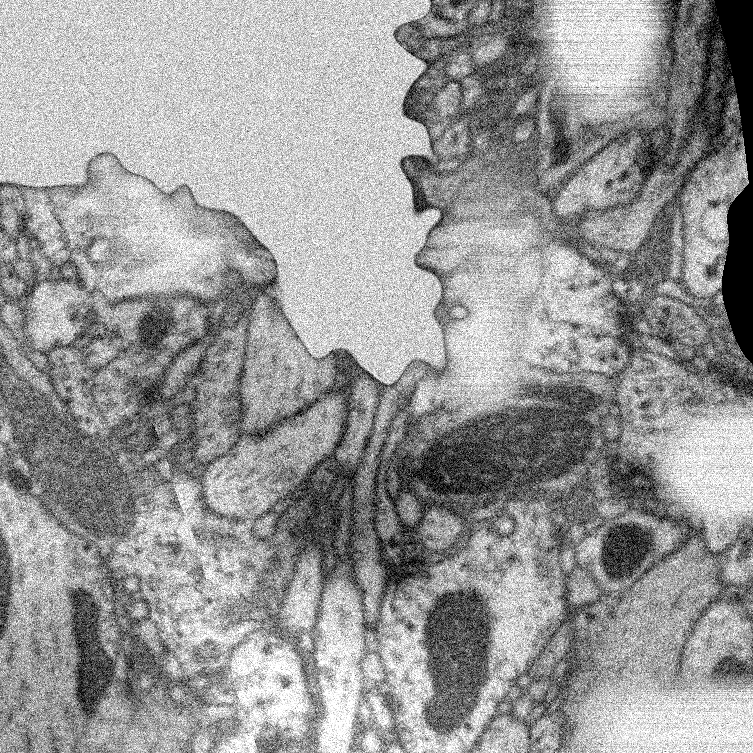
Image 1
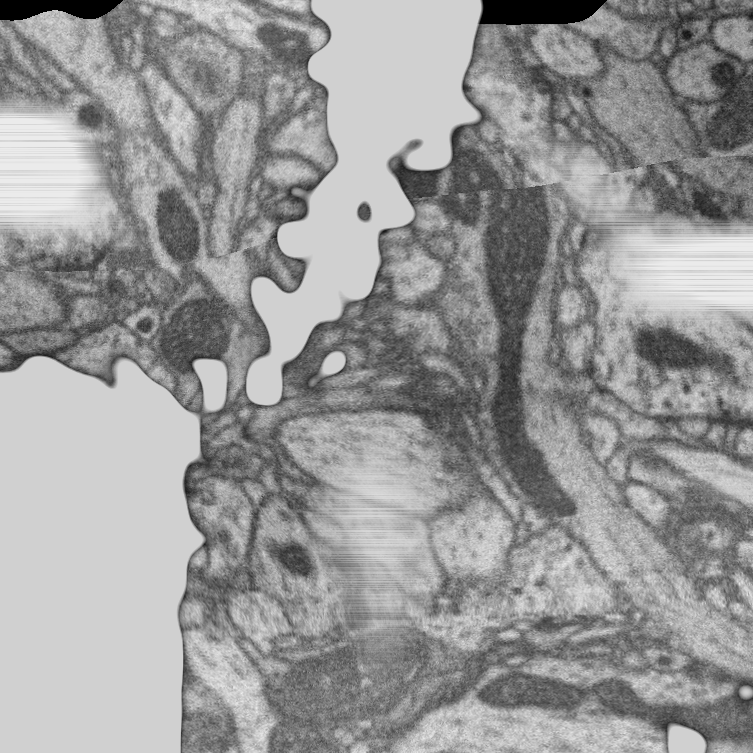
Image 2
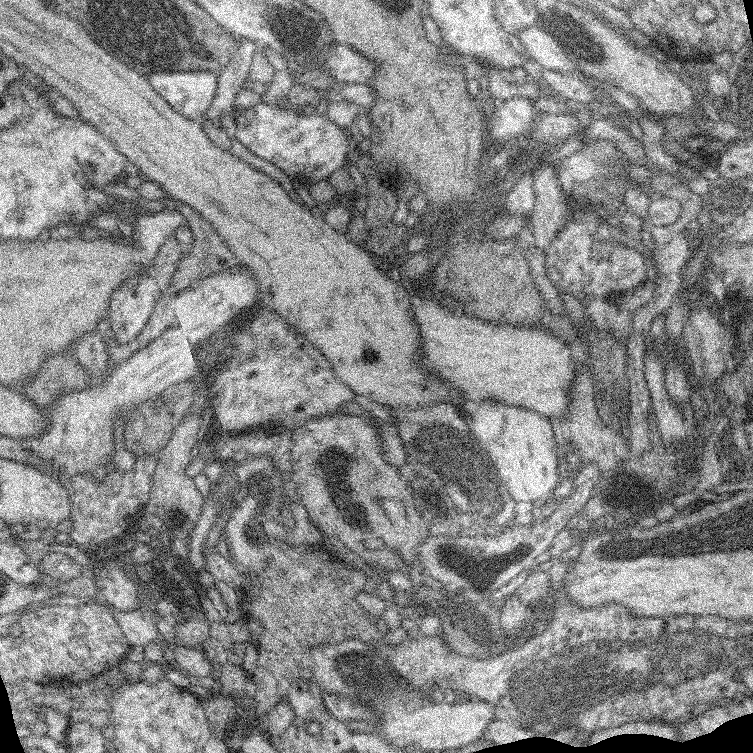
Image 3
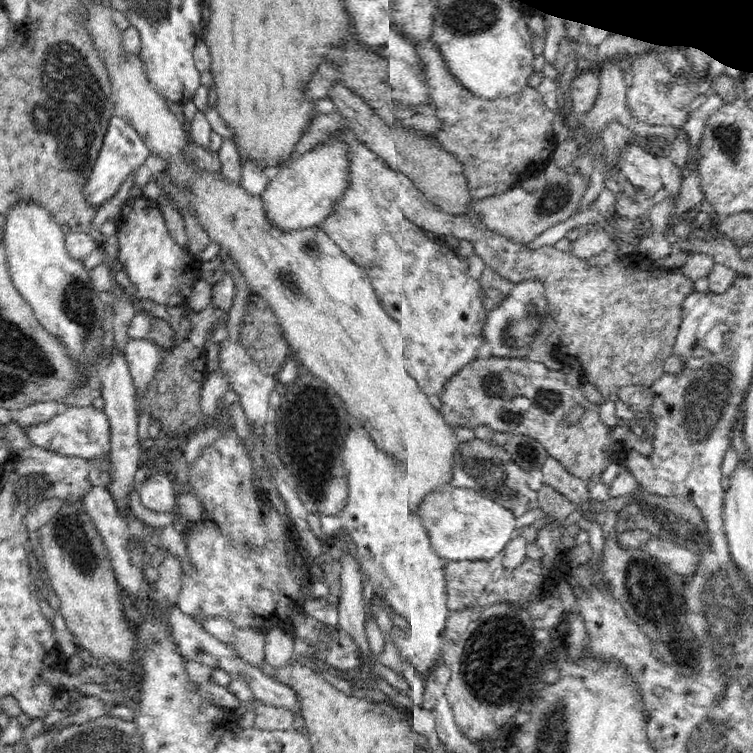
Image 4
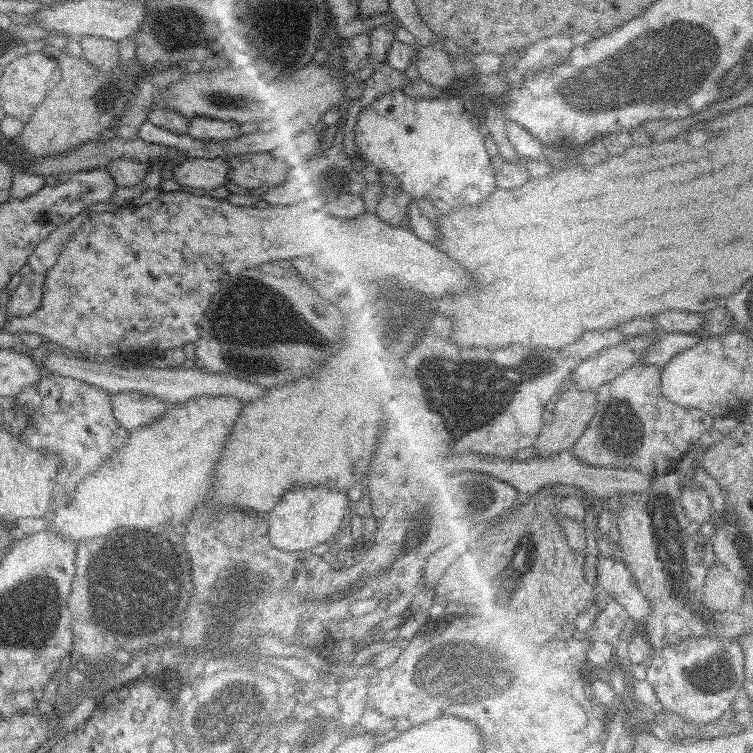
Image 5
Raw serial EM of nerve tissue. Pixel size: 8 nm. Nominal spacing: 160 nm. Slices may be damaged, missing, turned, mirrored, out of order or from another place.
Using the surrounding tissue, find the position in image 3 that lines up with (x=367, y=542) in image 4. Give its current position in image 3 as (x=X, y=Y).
(x=561, y=333)

